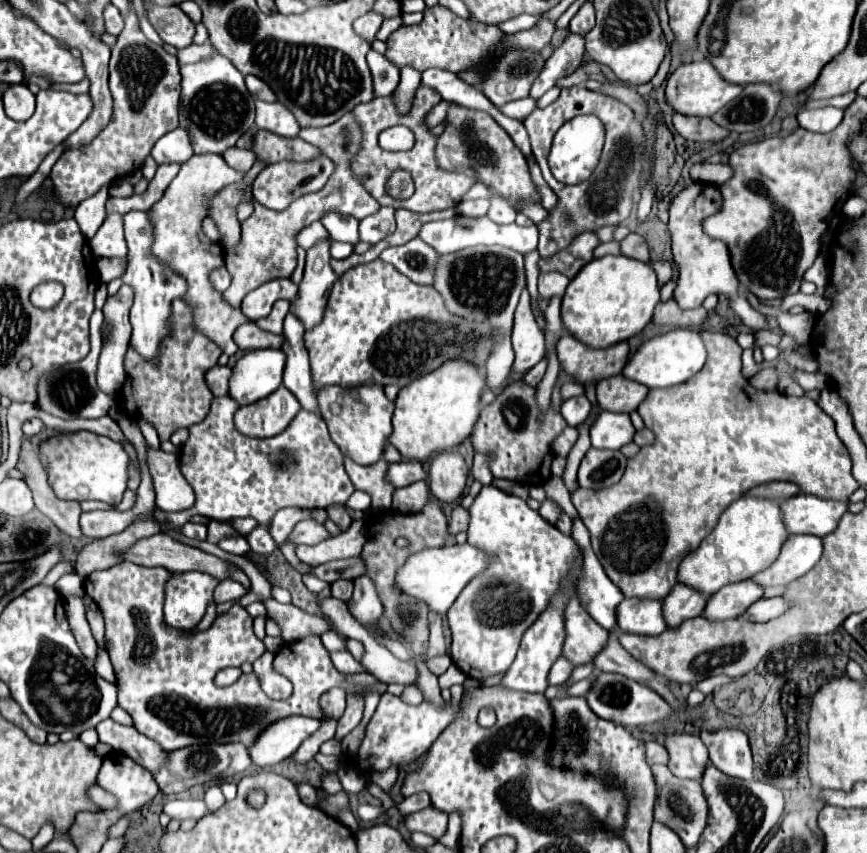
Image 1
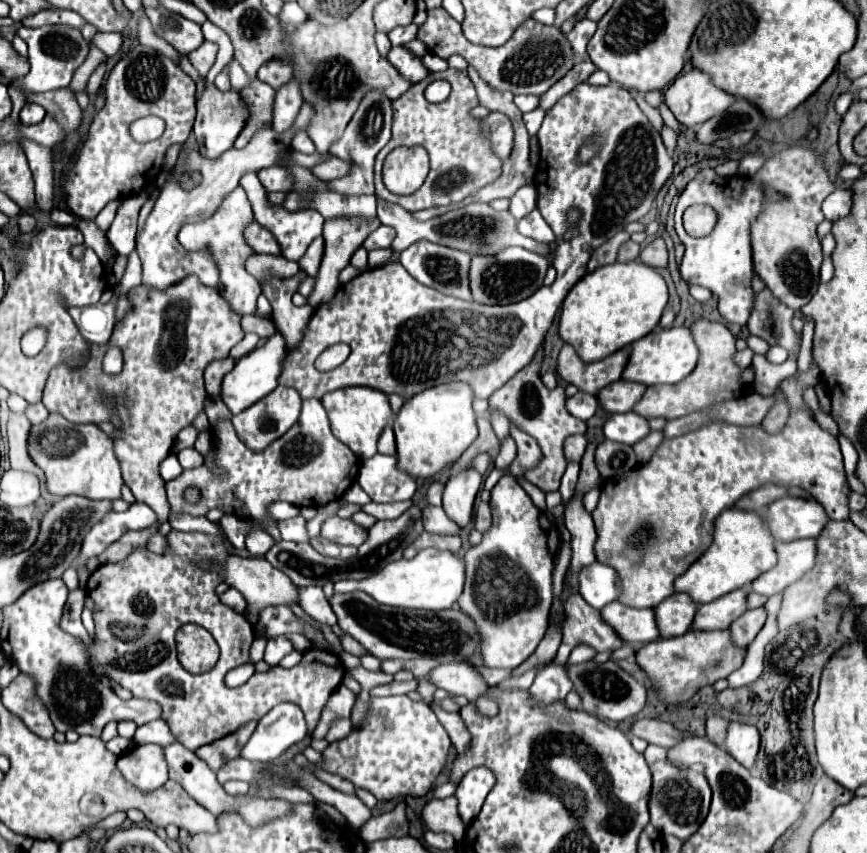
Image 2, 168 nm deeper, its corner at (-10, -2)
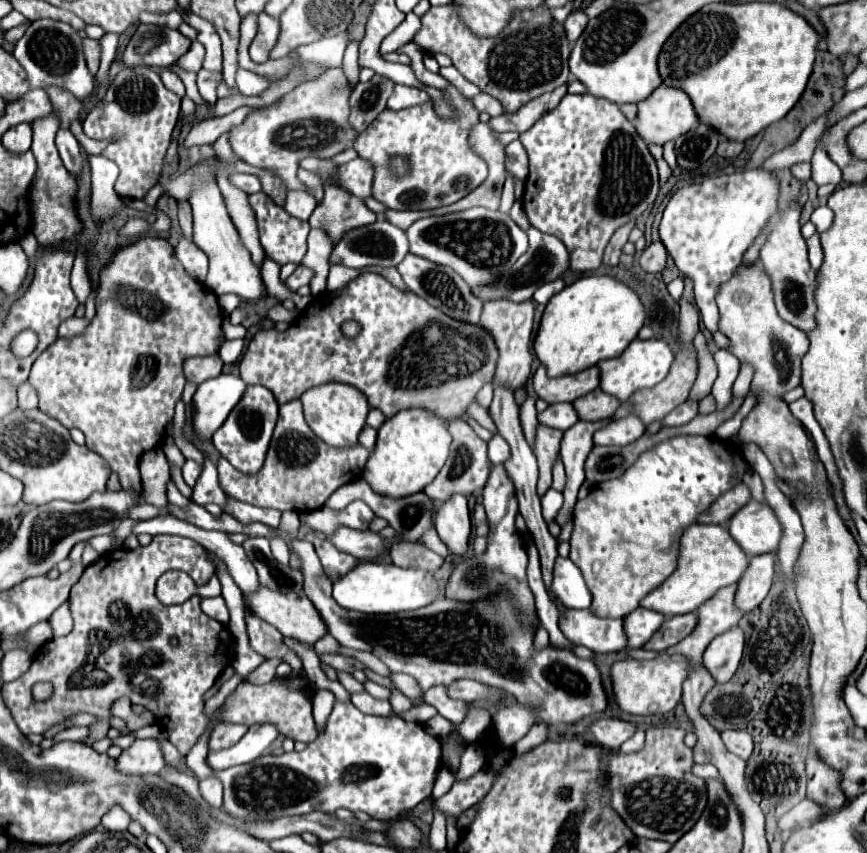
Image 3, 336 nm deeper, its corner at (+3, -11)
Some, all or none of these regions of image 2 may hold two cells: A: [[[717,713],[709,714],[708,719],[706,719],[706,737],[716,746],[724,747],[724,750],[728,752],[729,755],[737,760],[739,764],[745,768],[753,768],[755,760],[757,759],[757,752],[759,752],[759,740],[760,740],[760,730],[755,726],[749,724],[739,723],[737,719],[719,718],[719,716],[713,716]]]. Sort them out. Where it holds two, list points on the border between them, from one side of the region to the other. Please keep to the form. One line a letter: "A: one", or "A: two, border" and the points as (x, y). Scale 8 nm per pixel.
A: two, border (730, 720), (725, 727), (724, 746)

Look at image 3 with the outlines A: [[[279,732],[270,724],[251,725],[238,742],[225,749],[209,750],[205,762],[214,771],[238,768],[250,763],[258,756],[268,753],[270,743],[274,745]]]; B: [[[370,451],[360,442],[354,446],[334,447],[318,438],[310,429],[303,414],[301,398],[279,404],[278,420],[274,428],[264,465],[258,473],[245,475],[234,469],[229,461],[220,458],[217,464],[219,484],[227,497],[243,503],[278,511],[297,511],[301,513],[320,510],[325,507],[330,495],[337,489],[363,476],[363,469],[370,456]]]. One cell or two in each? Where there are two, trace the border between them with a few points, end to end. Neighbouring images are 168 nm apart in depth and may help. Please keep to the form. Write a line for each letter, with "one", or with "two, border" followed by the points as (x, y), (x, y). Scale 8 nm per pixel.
A: one
B: one

